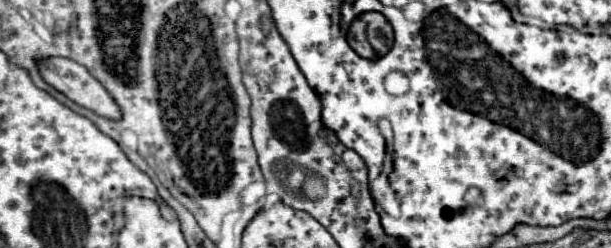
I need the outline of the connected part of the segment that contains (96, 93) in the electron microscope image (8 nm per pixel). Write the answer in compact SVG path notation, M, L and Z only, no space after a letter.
M47 58L41 64L41 74L51 86L55 86L79 106L89 108L103 118L121 120L123 112L119 104L81 64L67 58Z

